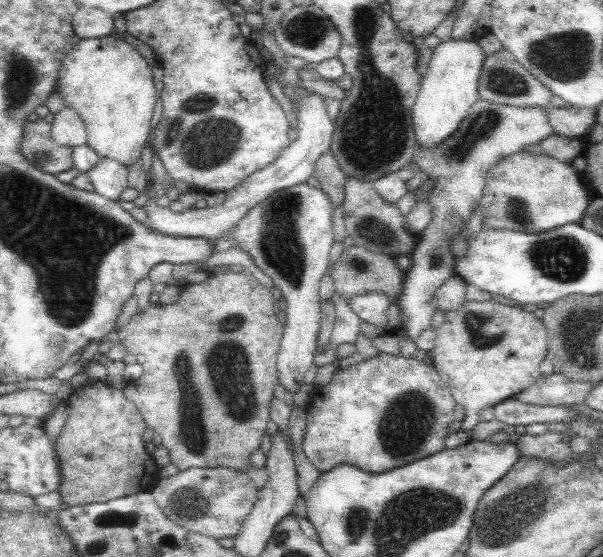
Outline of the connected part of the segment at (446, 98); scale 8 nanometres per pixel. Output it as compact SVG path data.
M451 37L434 48L425 78L421 81L415 104L412 106L414 135L420 148L433 148L445 142L445 138L449 138L449 134L457 130L474 102L480 98L478 78L484 56L477 40Z

